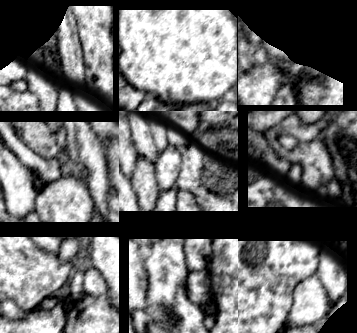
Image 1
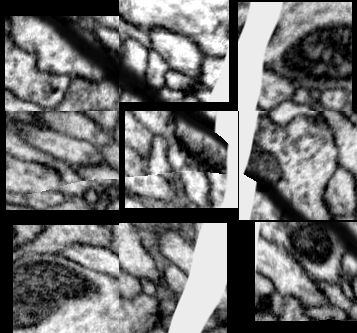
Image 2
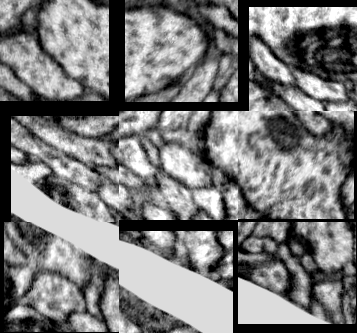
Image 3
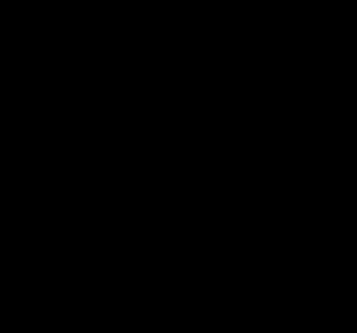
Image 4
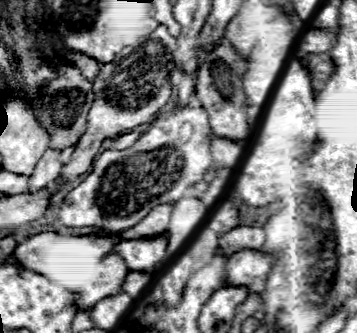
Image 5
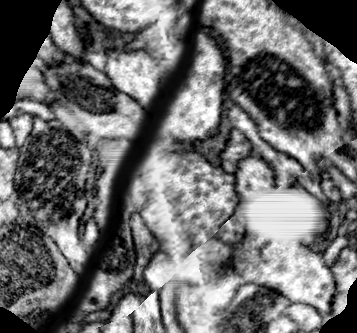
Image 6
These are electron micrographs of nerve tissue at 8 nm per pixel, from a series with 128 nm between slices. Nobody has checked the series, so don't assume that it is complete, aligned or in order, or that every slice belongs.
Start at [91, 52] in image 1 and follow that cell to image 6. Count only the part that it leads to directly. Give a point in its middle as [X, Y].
[133, 73]

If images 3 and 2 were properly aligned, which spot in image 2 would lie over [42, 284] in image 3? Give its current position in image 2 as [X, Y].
[68, 234]

